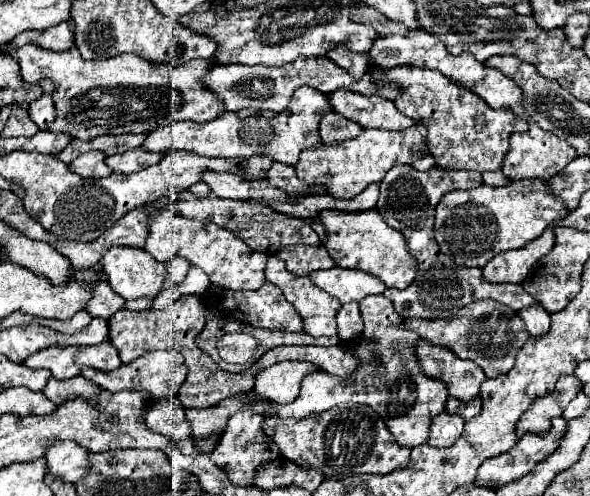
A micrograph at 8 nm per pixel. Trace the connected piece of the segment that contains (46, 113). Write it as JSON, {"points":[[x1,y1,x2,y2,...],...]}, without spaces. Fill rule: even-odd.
{"points":[[41,97,41,99,35,99,31,105,29,105,29,117,33,119,33,123,45,131,49,129,49,125,55,121,55,105,53,105,53,99,47,99,47,97]]}

